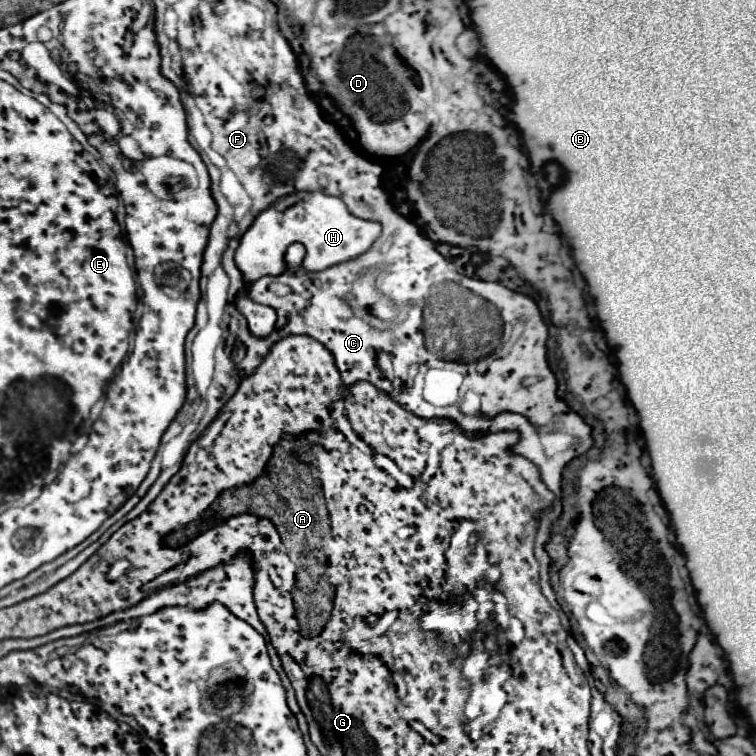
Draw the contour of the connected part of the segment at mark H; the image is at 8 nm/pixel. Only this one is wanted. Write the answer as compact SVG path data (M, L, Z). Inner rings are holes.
M302 192L302 198L292 206L289 206L289 198L296 196L290 194L278 199L258 216L258 220L254 220L254 224L240 240L234 260L240 260L240 256L248 256L248 264L256 268L256 278L264 274L286 272L284 252L288 244L296 240L306 248L302 266L308 272L318 272L334 264L358 258L360 254L368 252L368 248L372 248L372 244L380 238L382 232L380 222L356 218L350 214L345 203L338 197L326 196L322 192Z

